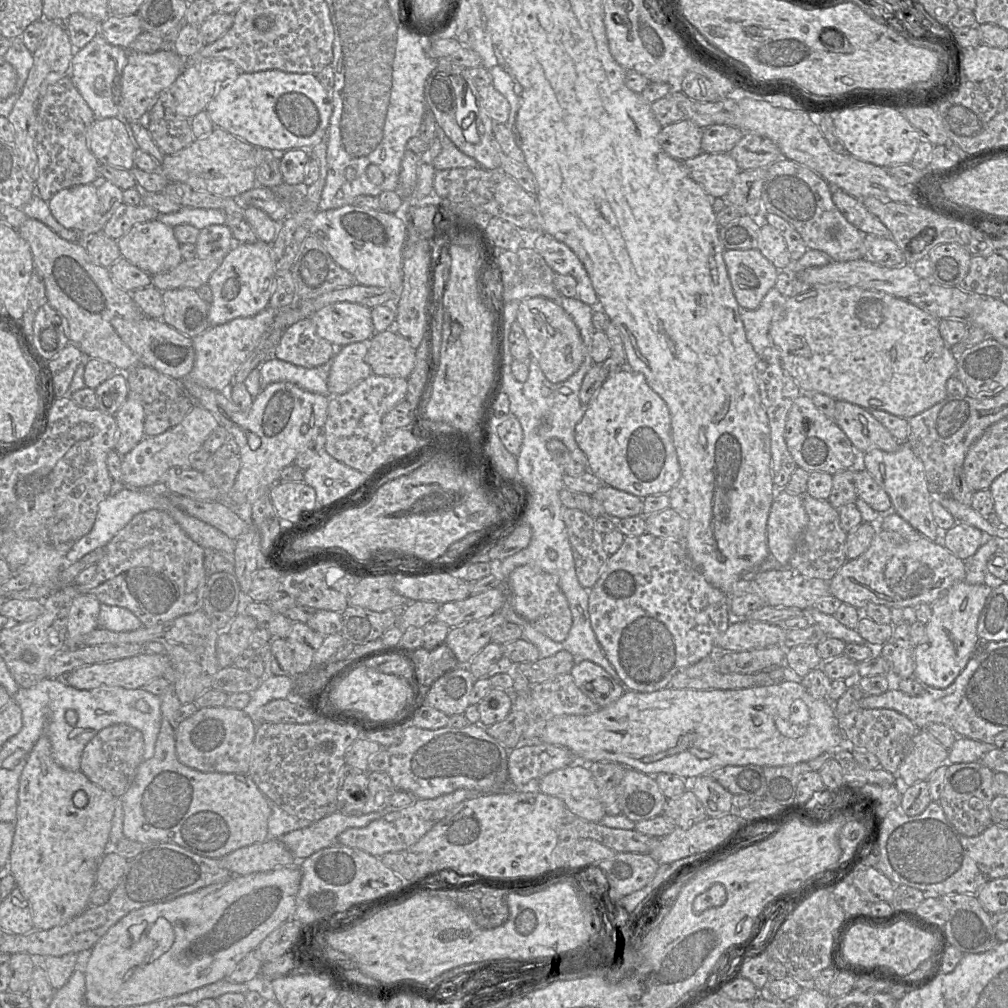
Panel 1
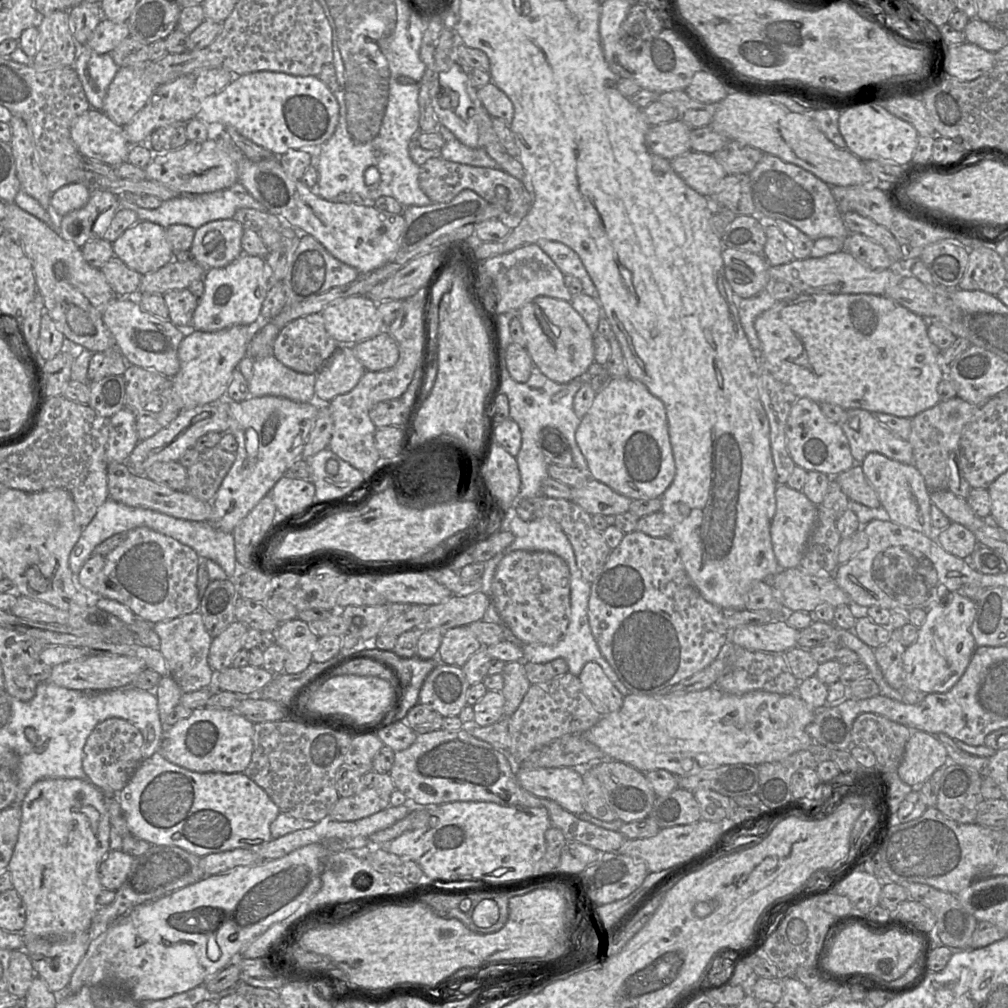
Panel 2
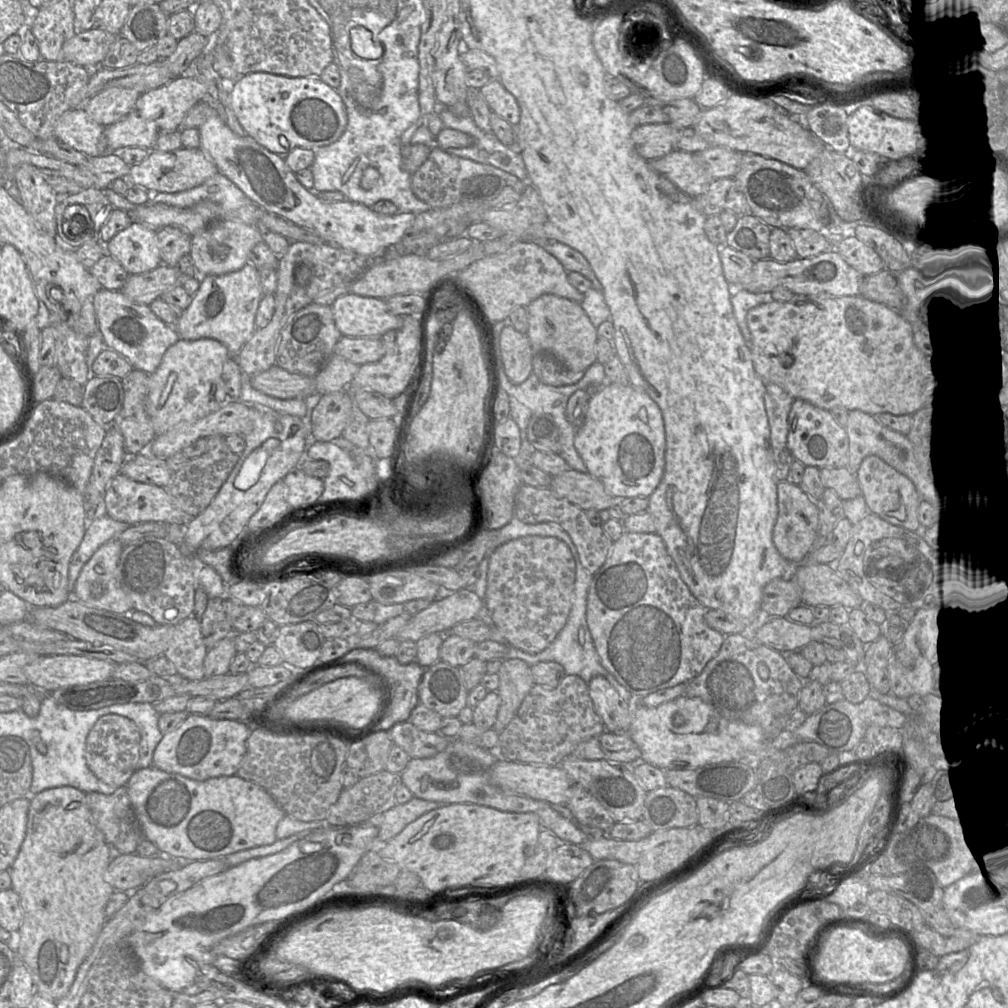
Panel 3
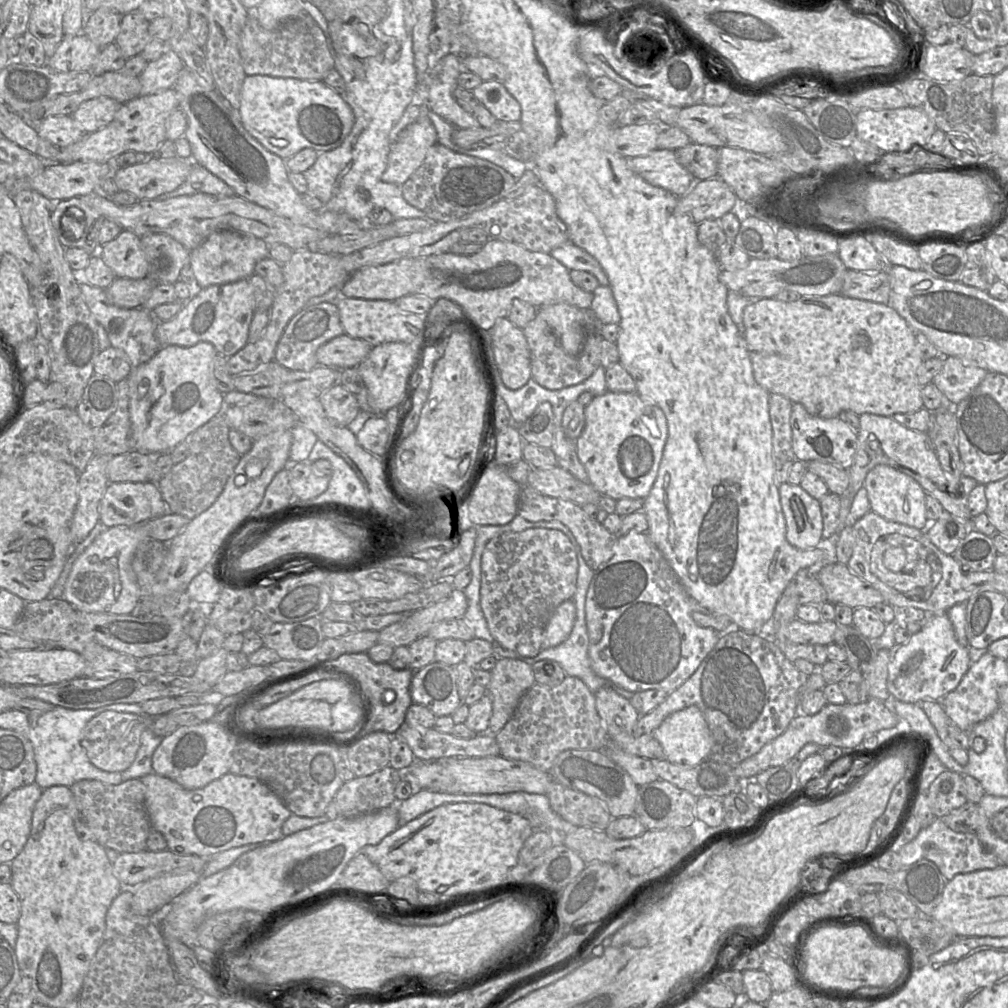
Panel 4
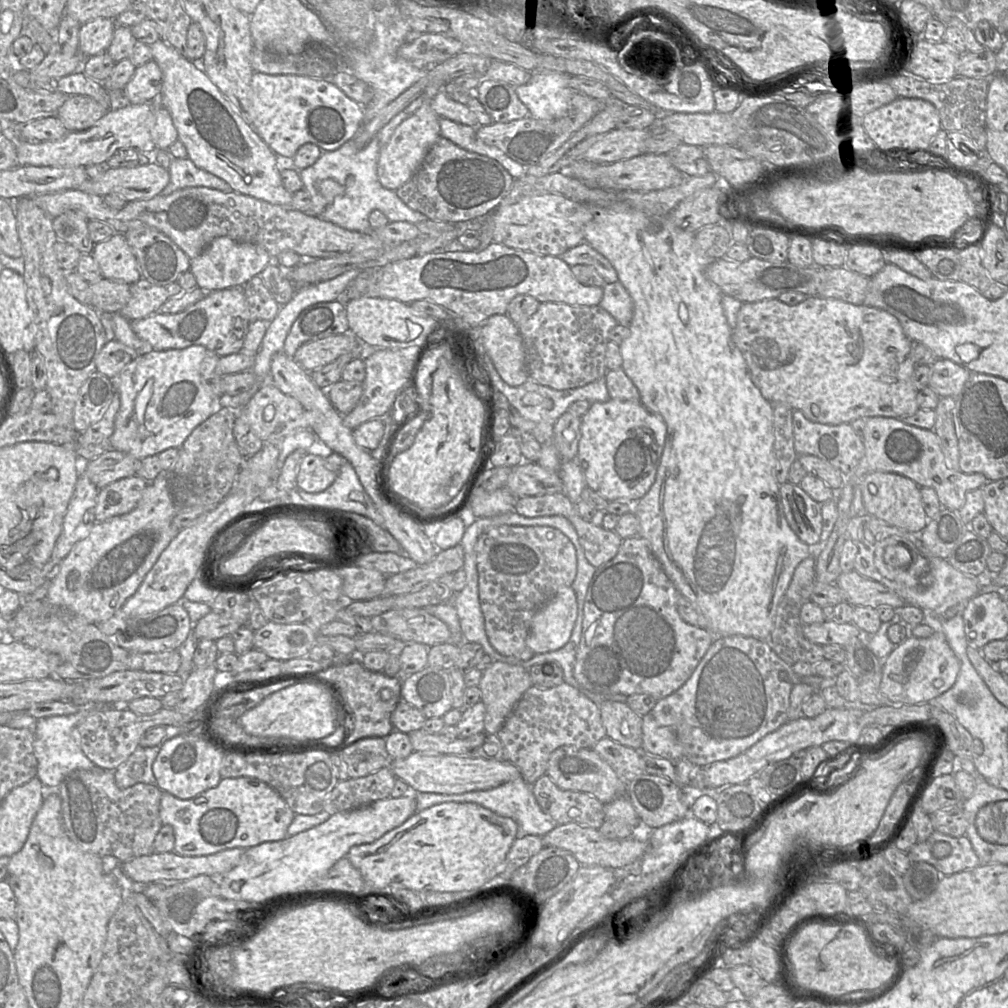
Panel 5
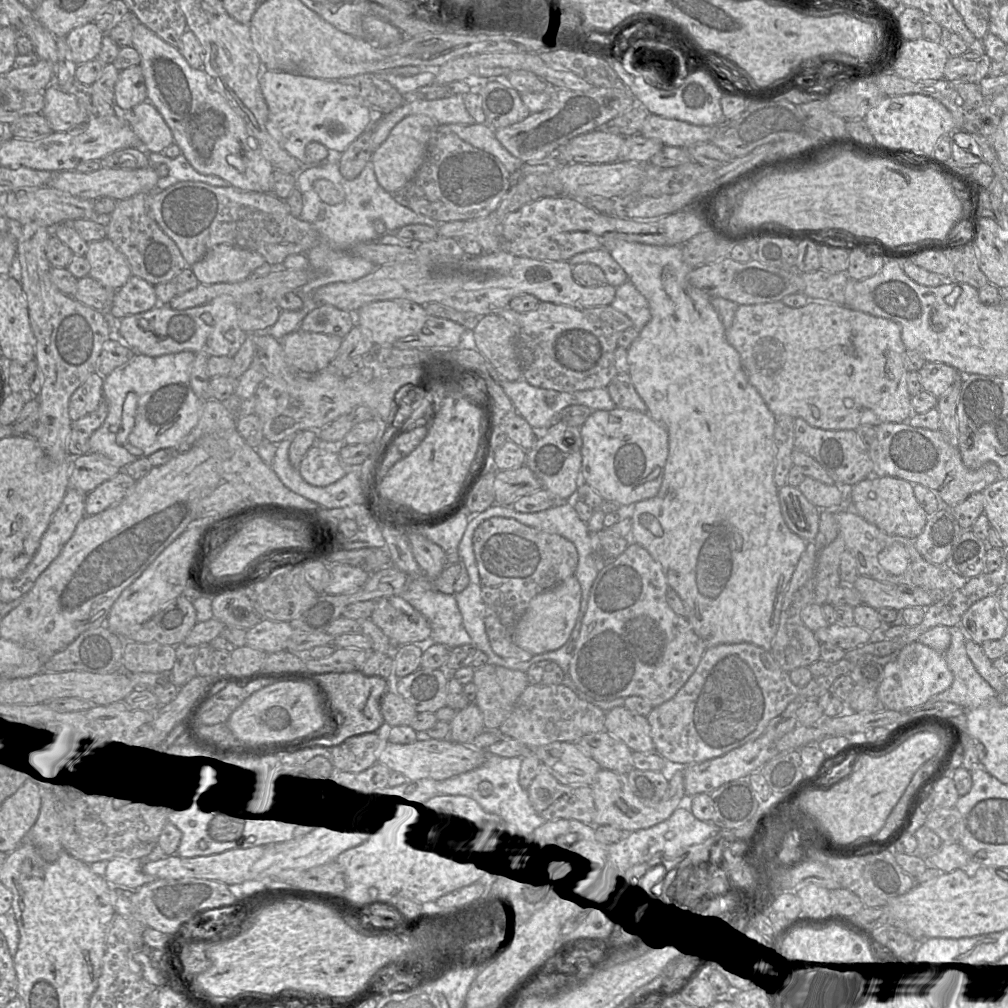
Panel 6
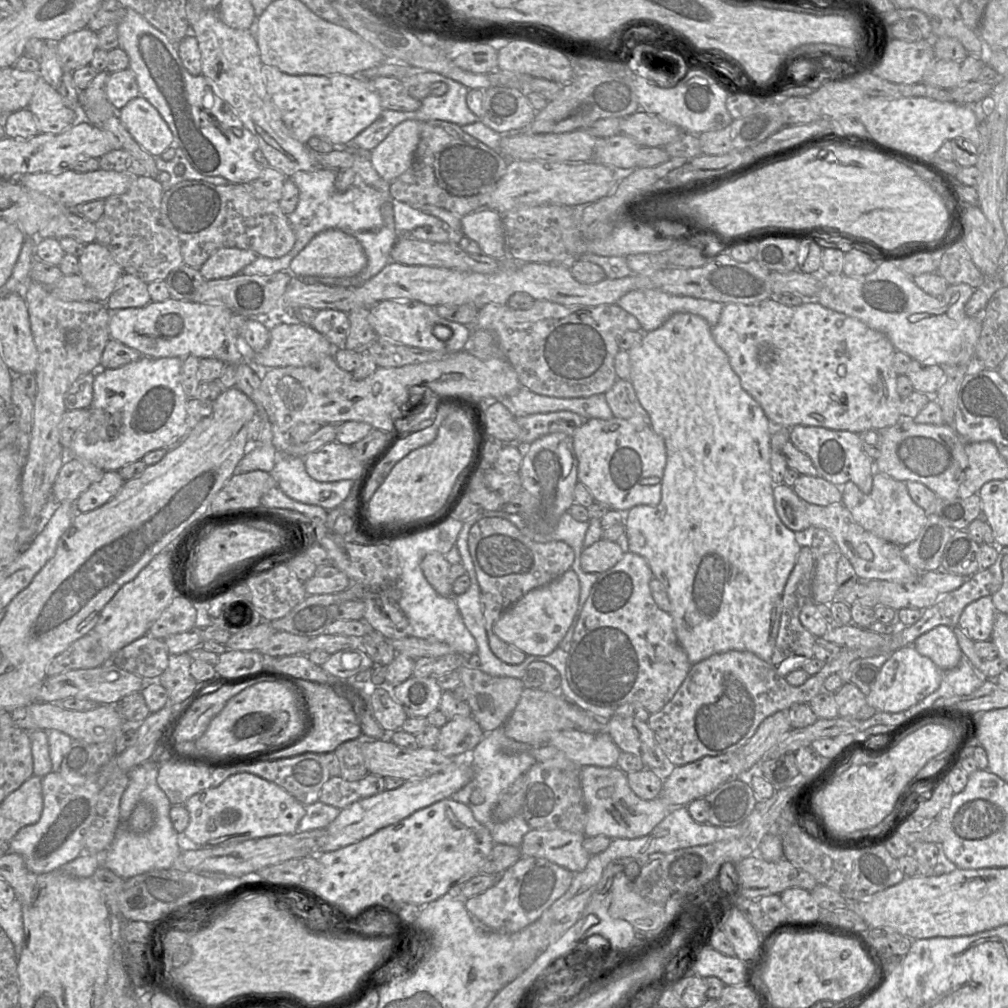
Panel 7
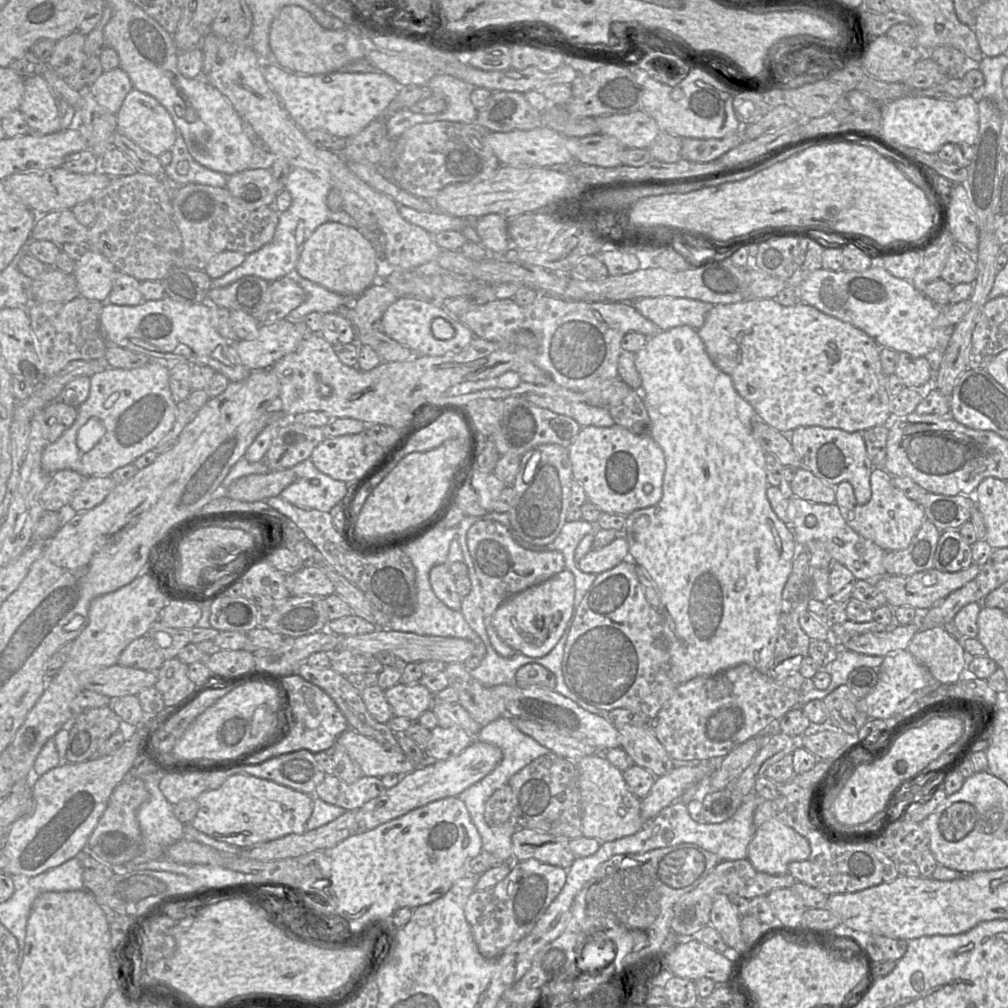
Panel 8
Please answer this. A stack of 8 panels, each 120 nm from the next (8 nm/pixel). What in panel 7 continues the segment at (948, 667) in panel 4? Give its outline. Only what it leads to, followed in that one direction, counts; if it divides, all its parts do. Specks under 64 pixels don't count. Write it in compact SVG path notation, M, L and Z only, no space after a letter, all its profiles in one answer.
M913 645L903 646L891 653L880 668L878 679L866 700L877 712L902 712L936 691L941 679L942 671L931 659L919 654Z

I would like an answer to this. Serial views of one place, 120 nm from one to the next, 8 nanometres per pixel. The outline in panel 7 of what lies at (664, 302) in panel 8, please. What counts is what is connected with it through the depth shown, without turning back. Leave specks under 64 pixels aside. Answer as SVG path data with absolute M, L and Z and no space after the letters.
M659 289L632 290L616 304L637 318L643 333L659 328L677 312L699 315L714 327L724 307L721 302L672 295Z

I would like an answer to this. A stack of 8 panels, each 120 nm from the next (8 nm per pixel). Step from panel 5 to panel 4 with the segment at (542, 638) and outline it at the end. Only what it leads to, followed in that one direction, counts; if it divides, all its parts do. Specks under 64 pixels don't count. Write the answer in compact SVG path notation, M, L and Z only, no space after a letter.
M573 599L562 602L550 617L542 642L542 650L554 647L565 641L573 628L576 608Z

